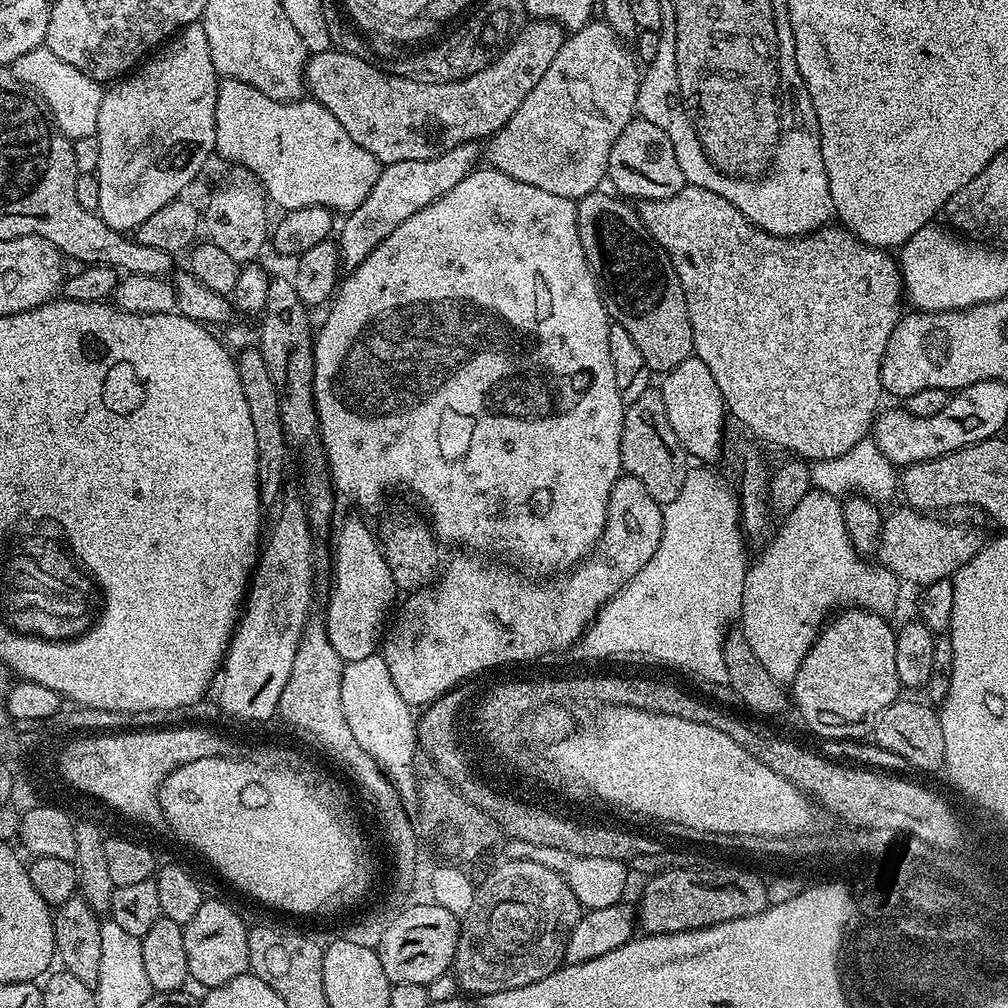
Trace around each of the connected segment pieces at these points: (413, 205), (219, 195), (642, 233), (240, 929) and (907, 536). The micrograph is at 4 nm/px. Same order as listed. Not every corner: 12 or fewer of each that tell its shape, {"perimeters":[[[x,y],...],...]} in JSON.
{"perimeters":[[[475,143],[383,165],[339,225],[339,263],[383,240],[477,167]],[[227,169],[202,228],[230,258],[252,262],[270,240],[256,173]],[[627,199],[576,201],[611,323],[653,374],[693,355],[684,287]],[[206,898],[183,925],[201,989],[249,971],[249,925]],[[900,506],[879,563],[905,585],[947,580],[986,536]]]}

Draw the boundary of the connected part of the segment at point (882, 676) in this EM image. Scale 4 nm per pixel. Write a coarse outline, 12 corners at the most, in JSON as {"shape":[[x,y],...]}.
{"shape":[[849,608],[791,699],[824,740],[867,737],[901,695],[896,628]]}

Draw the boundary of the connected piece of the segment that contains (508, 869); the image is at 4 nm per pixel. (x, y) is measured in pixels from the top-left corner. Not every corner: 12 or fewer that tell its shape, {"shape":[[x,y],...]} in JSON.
{"shape":[[505,859],[460,920],[473,997],[564,964],[582,907],[558,873]]}

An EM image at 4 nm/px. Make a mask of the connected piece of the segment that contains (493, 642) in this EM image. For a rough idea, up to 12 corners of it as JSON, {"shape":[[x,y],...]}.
{"shape":[[612,487],[563,579],[447,561],[383,635],[398,694],[575,645],[654,557],[662,505]]}

